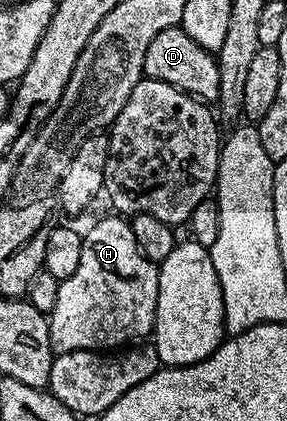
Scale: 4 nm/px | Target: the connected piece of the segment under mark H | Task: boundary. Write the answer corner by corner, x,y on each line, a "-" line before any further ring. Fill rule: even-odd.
112,216
113,218
101,218
88,231
83,234
83,256
79,256
79,268
75,268
75,273
69,276
67,280
59,282
59,296
55,300
55,308
48,314
49,319
49,339
51,340
51,348
54,355
65,352
75,352
76,350
90,350
98,352
109,352
114,348
112,346
119,346
118,348
128,347
130,344
136,343
138,340
145,340
154,332
156,324
156,298
159,296
159,274
158,263
145,258
144,252
140,250
139,244
136,243
136,238
132,234
130,227
122,221
120,217

